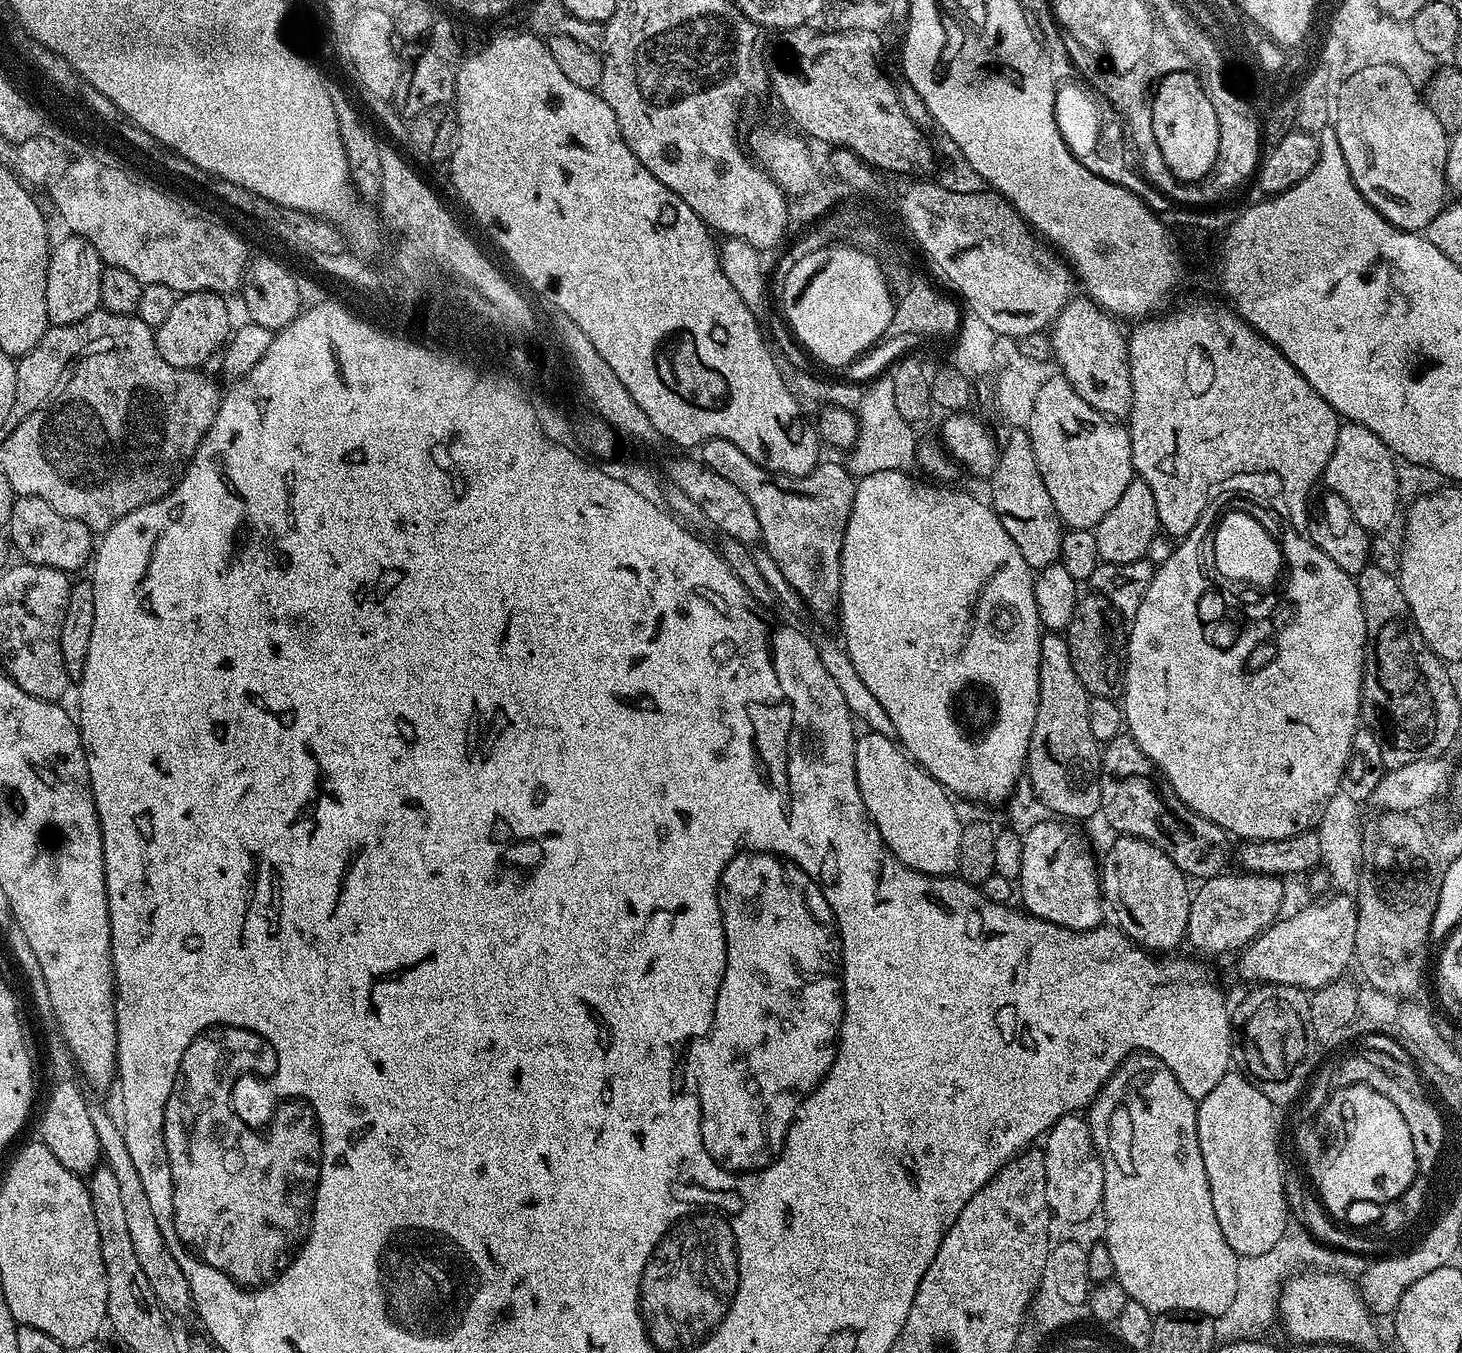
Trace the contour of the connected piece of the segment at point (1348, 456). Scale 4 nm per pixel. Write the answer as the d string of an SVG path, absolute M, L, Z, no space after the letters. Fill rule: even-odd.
M1351 422L1341 423L1334 454L1322 477L1323 483L1350 506L1350 514L1370 534L1382 534L1391 528L1399 509L1399 486L1394 476L1391 451L1376 440L1374 430Z

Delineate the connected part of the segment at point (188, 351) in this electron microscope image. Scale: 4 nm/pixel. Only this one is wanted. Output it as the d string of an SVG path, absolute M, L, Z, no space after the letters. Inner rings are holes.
M185 292L177 295L174 311L166 317L166 322L155 329L158 354L170 362L170 366L199 369L212 355L219 353L227 345L230 337L228 328L229 301L214 292Z

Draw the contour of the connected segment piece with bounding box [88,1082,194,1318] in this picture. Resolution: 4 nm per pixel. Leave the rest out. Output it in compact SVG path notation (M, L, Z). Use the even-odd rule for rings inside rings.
M118 1082L111 1083L105 1093L106 1096L95 1103L89 1105L89 1116L92 1120L96 1136L98 1136L100 1151L105 1165L114 1172L114 1176L120 1184L121 1201L125 1211L127 1229L131 1235L133 1251L144 1275L147 1277L150 1286L156 1296L160 1306L169 1314L182 1318L192 1316L194 1305L190 1294L189 1283L186 1282L182 1268L178 1262L174 1262L173 1255L165 1246L162 1232L158 1227L158 1222L154 1219L154 1210L151 1209L150 1198L143 1189L140 1170L134 1166L130 1156L130 1150L126 1145L126 1112L123 1105L122 1088Z

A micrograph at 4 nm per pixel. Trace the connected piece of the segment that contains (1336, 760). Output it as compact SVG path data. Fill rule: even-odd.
M1215 510L1209 511L1207 514L1201 516L1198 523L1194 526L1194 530L1190 530L1188 536L1183 537L1179 541L1180 544L1168 557L1164 560L1164 565L1161 563L1157 567L1154 578L1150 582L1150 587L1146 589L1146 598L1142 598L1142 606L1138 606L1138 614L1131 617L1130 627L1127 629L1128 633L1128 659L1124 662L1124 691L1122 693L1122 711L1124 713L1124 723L1126 725L1127 735L1132 737L1134 743L1140 747L1142 754L1146 754L1153 760L1156 767L1159 768L1160 773L1168 781L1170 787L1174 790L1174 794L1183 804L1189 808L1191 812L1197 812L1202 818L1206 818L1210 822L1214 822L1218 826L1222 826L1224 831L1228 833L1229 837L1236 838L1240 836L1241 841L1245 840L1281 840L1282 838L1290 838L1297 836L1303 832L1311 832L1316 824L1323 816L1323 811L1329 808L1333 803L1332 800L1338 796L1340 792L1340 779L1344 777L1344 768L1348 765L1348 755L1352 749L1352 739L1356 733L1358 725L1361 723L1362 717L1360 715L1360 687L1364 684L1364 643L1366 642L1366 618L1362 614L1362 598L1358 594L1358 586L1355 579L1346 574L1346 570L1342 570L1342 566L1338 566L1335 562L1330 562L1330 558L1326 558L1326 554L1322 554L1322 550L1318 550L1318 546L1314 546L1312 541L1308 539L1307 535L1296 531L1292 535L1292 550L1280 550L1282 558L1290 560L1290 566L1284 566L1284 574L1278 578L1272 578L1270 582L1254 582L1248 578L1234 578L1228 576L1220 570L1218 566L1218 556L1216 556L1216 540L1220 534L1220 516ZM1252 654L1260 654L1260 656L1278 656L1274 662L1266 664L1266 658L1260 658L1260 662L1264 662L1264 668L1252 672Z

